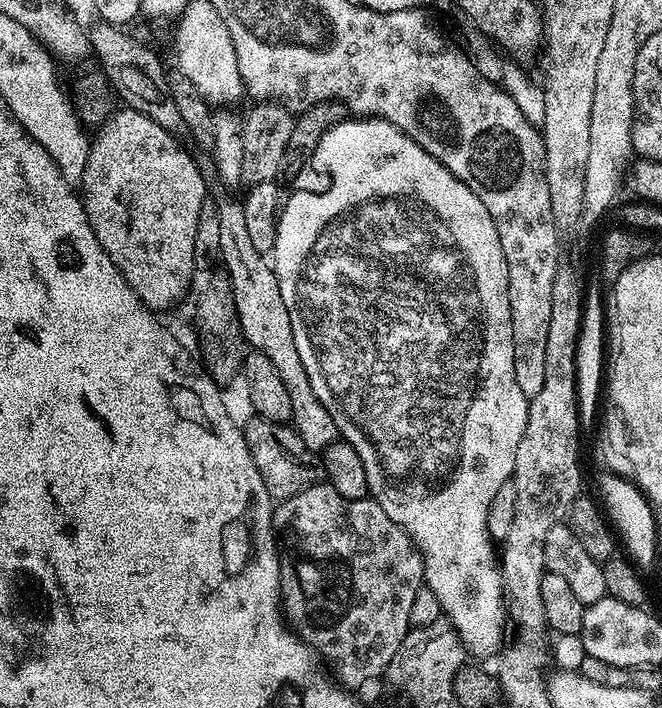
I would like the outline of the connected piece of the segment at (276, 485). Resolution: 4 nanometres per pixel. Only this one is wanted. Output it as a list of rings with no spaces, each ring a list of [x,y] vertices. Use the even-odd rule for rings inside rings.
[[[253,415],[251,419],[243,421],[242,424],[246,446],[250,450],[250,458],[254,458],[254,466],[258,466],[258,474],[262,474],[262,482],[266,482],[266,490],[273,501],[289,500],[303,488],[308,488],[321,479],[321,457],[312,452],[306,442],[302,442],[295,428],[288,424],[275,424],[257,415]]]

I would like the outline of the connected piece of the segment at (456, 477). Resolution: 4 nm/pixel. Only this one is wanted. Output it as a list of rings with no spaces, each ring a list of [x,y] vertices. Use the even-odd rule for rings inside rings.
[[[375,118],[343,120],[338,126],[334,126],[334,130],[330,130],[330,134],[326,134],[322,145],[323,156],[325,166],[332,171],[332,185],[325,192],[296,192],[289,200],[287,197],[283,201],[280,219],[276,222],[274,250],[270,253],[270,263],[278,278],[278,290],[282,290],[282,302],[286,302],[286,310],[290,310],[290,326],[294,326],[294,343],[298,346],[298,355],[302,358],[302,366],[306,366],[306,374],[310,374],[310,386],[314,386],[314,394],[320,399],[322,406],[326,406],[326,410],[330,410],[330,418],[334,418],[337,433],[343,439],[348,440],[354,446],[354,450],[358,450],[358,454],[362,458],[362,466],[366,470],[371,499],[375,500],[378,506],[382,506],[382,510],[386,510],[386,514],[391,520],[398,526],[402,526],[402,530],[416,543],[416,549],[424,557],[424,584],[430,590],[434,590],[434,598],[438,598],[440,611],[452,624],[452,631],[460,635],[461,642],[464,643],[465,649],[471,655],[473,652],[476,656],[494,655],[493,657],[495,657],[501,651],[502,645],[500,646],[500,643],[504,640],[506,585],[497,549],[496,552],[492,549],[494,541],[492,535],[488,533],[488,507],[490,502],[494,502],[494,494],[498,494],[498,490],[502,490],[502,486],[512,480],[518,442],[522,442],[522,434],[526,430],[528,421],[529,397],[522,394],[522,389],[518,387],[518,382],[514,378],[514,330],[510,322],[506,254],[502,254],[502,242],[498,238],[494,218],[490,218],[490,210],[486,210],[486,206],[482,206],[478,194],[474,194],[474,190],[470,190],[470,186],[466,186],[454,174],[450,174],[450,170],[446,170],[446,166],[442,166],[442,162],[438,162],[433,156],[426,154],[426,150],[422,150],[422,146],[418,146],[418,142],[414,142],[402,130],[398,130],[398,126],[385,120]]]

